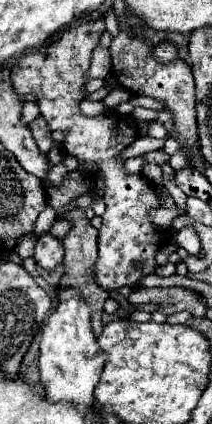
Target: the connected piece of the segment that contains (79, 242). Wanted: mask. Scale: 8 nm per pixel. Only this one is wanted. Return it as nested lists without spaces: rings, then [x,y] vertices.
[[[73,209],[73,211],[67,211],[67,217],[69,221],[73,221],[73,229],[69,231],[69,235],[63,239],[63,245],[65,245],[65,275],[61,277],[61,285],[71,285],[75,289],[81,291],[83,299],[87,301],[89,309],[91,309],[91,321],[93,321],[93,333],[99,337],[101,335],[101,329],[103,329],[103,323],[101,323],[101,315],[103,315],[103,303],[105,299],[109,297],[109,291],[101,289],[93,277],[93,271],[95,271],[95,261],[97,261],[97,229],[91,227],[89,219],[83,215],[83,209]]]

